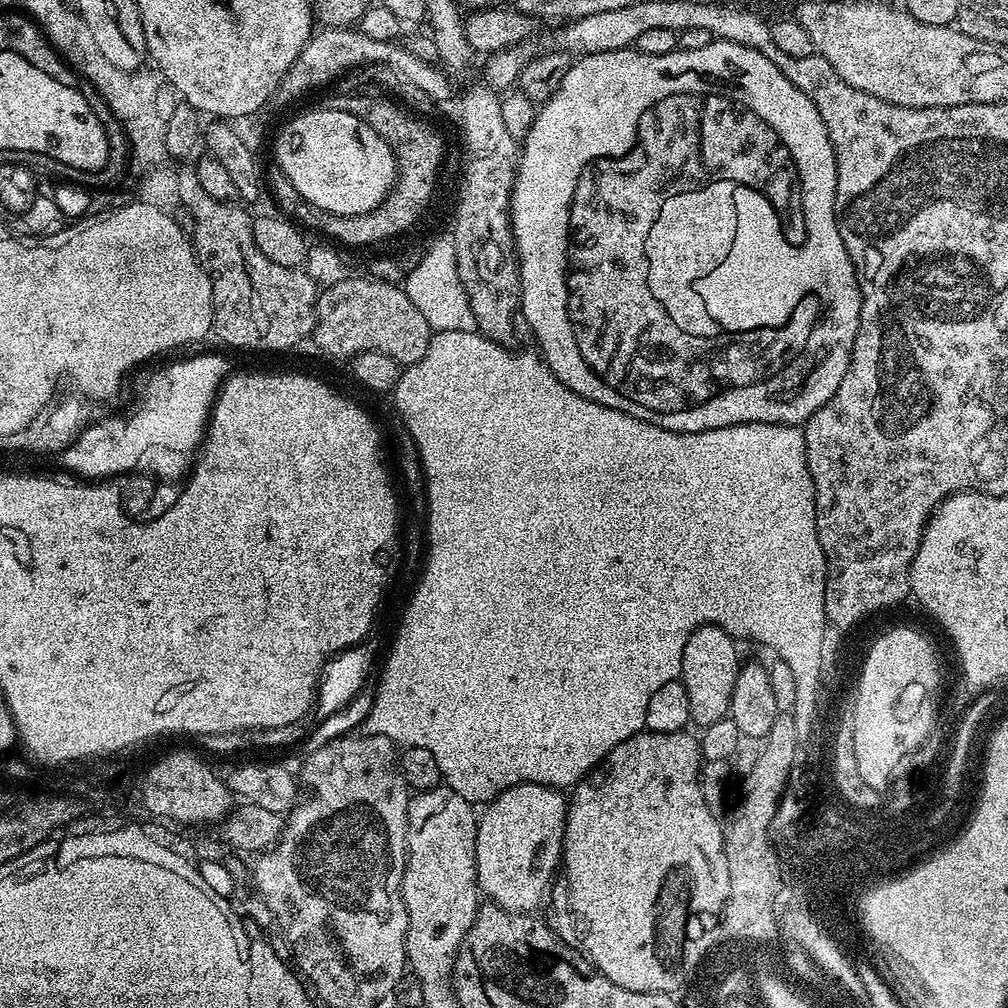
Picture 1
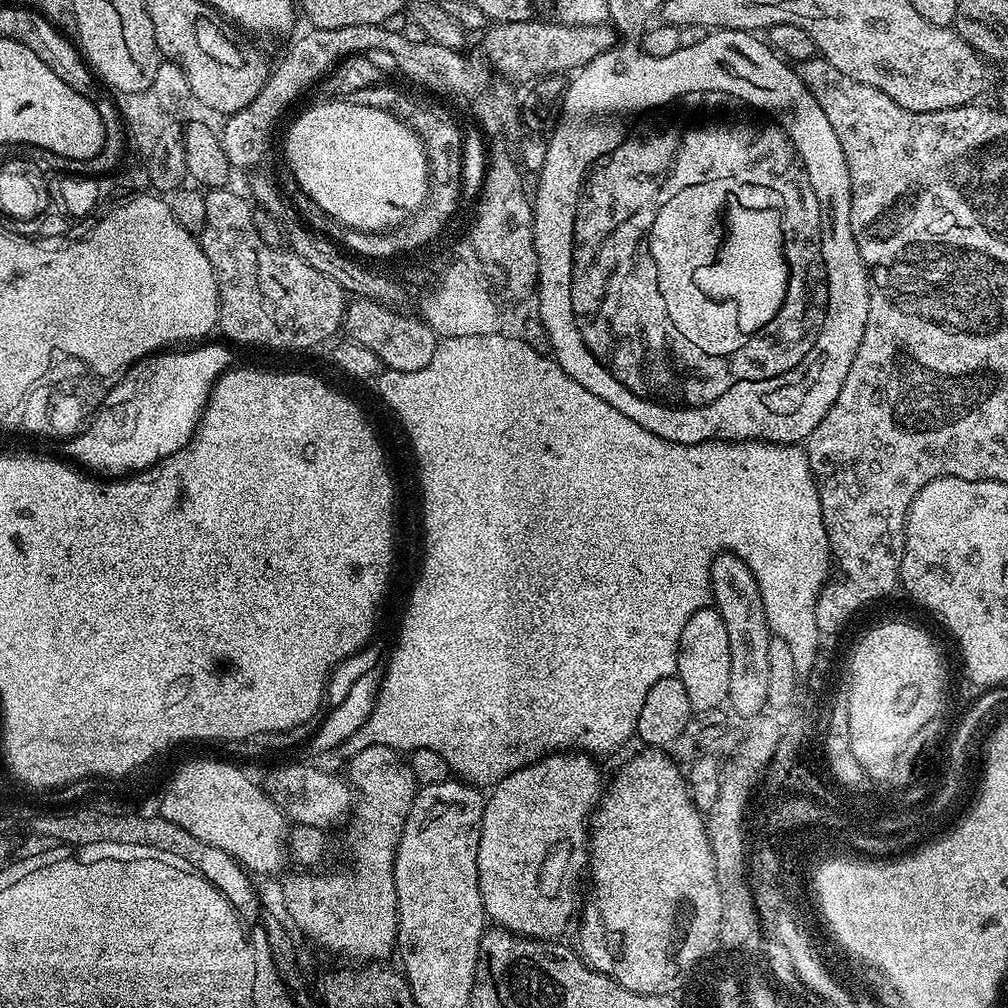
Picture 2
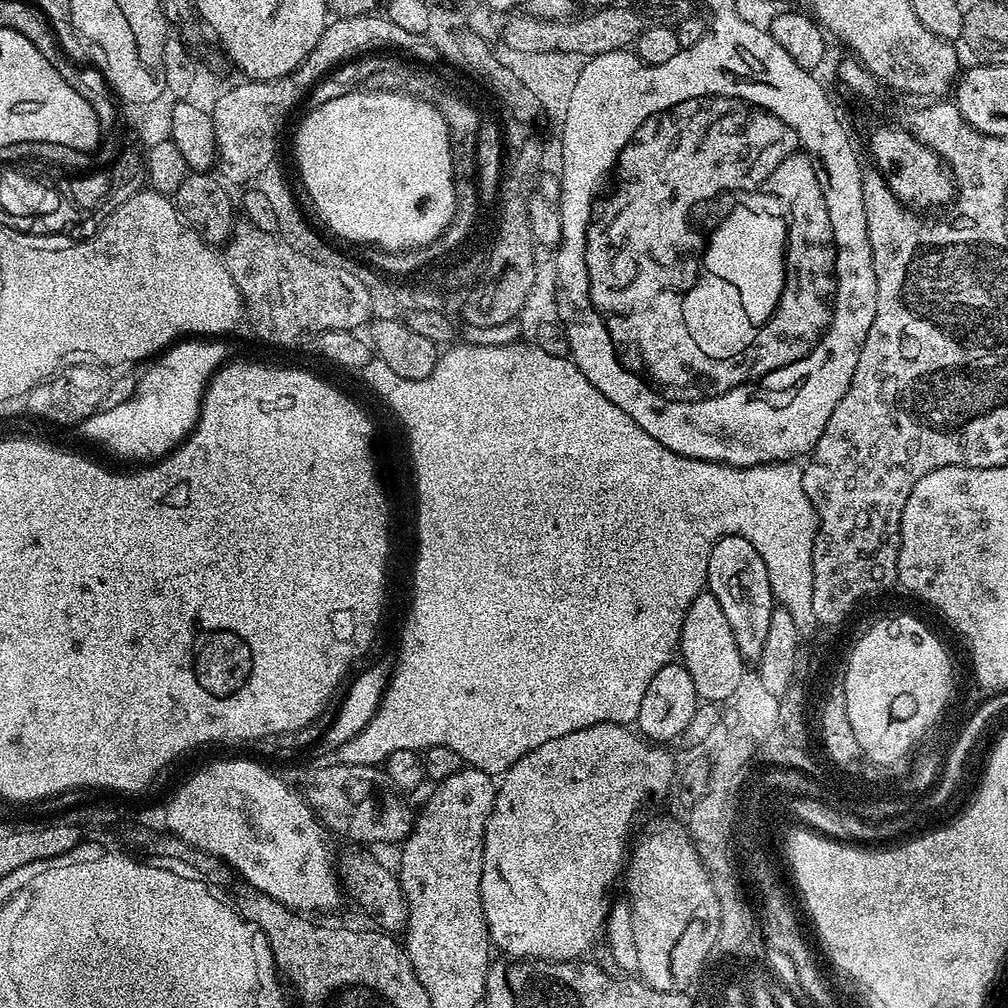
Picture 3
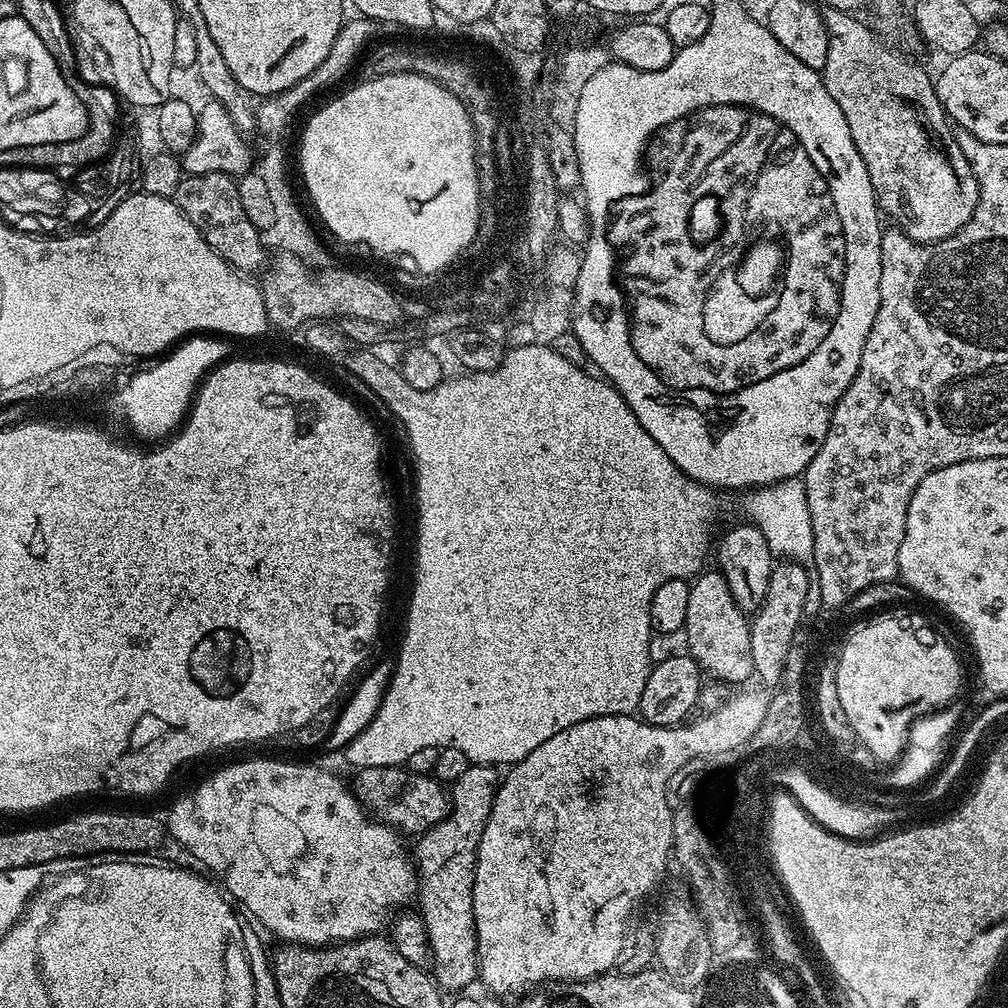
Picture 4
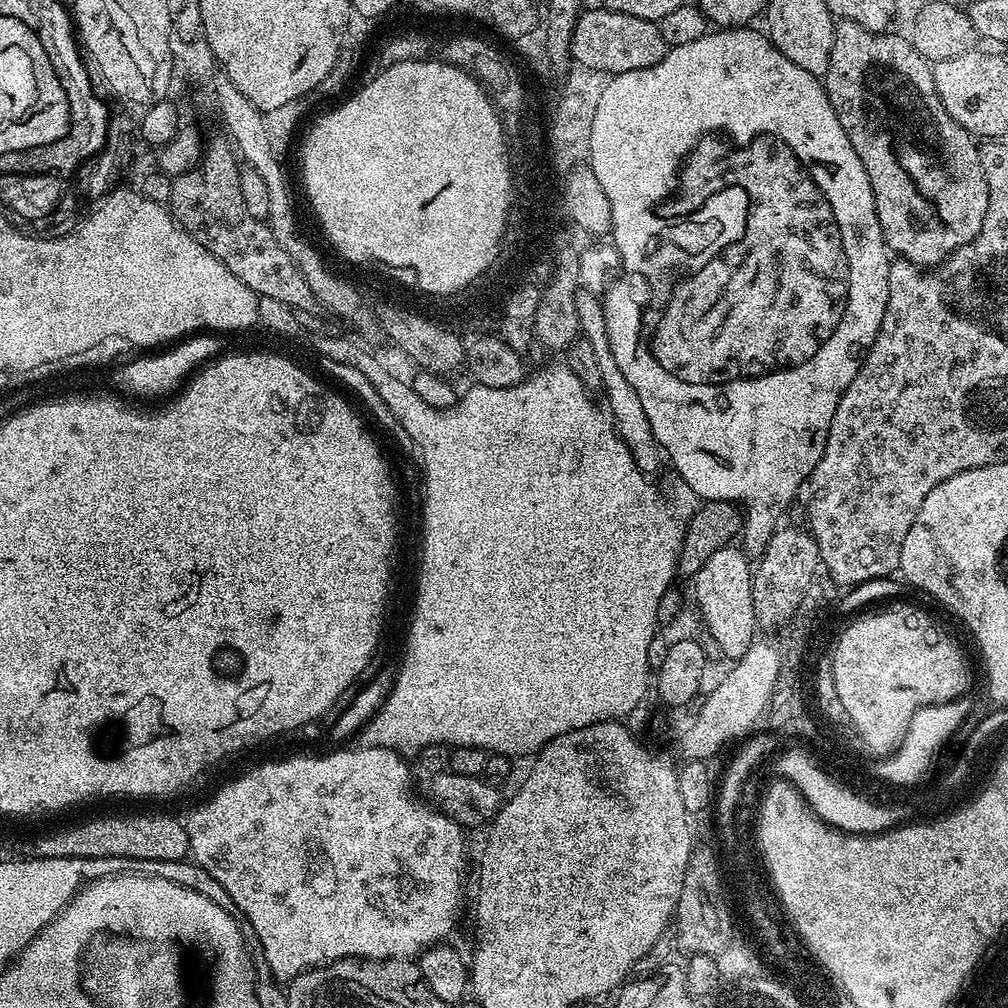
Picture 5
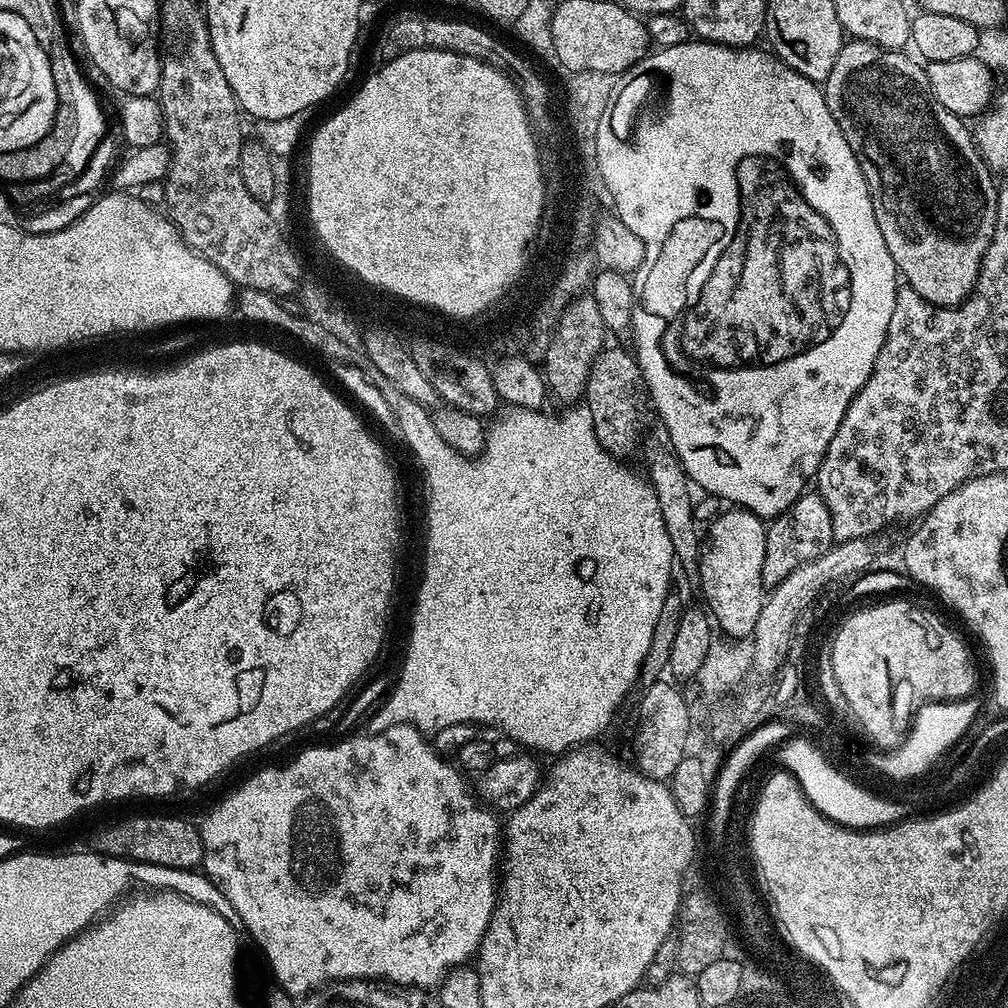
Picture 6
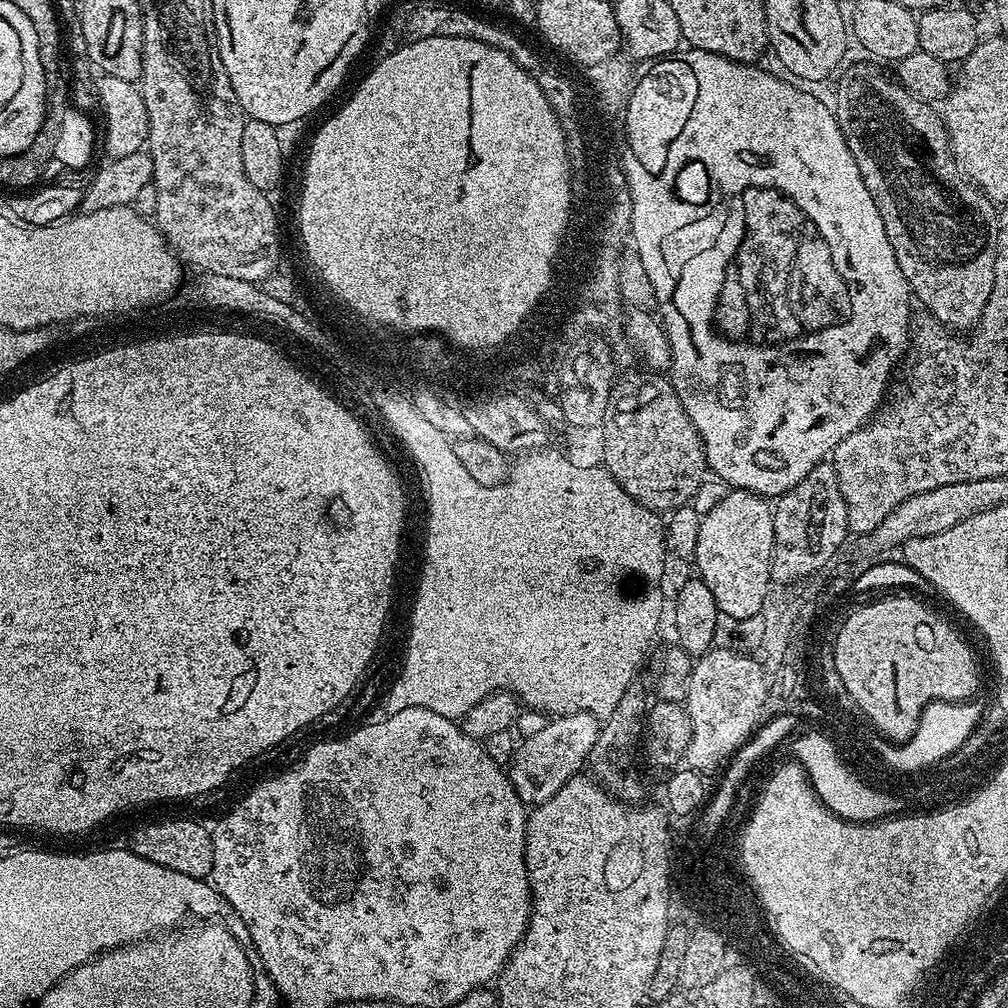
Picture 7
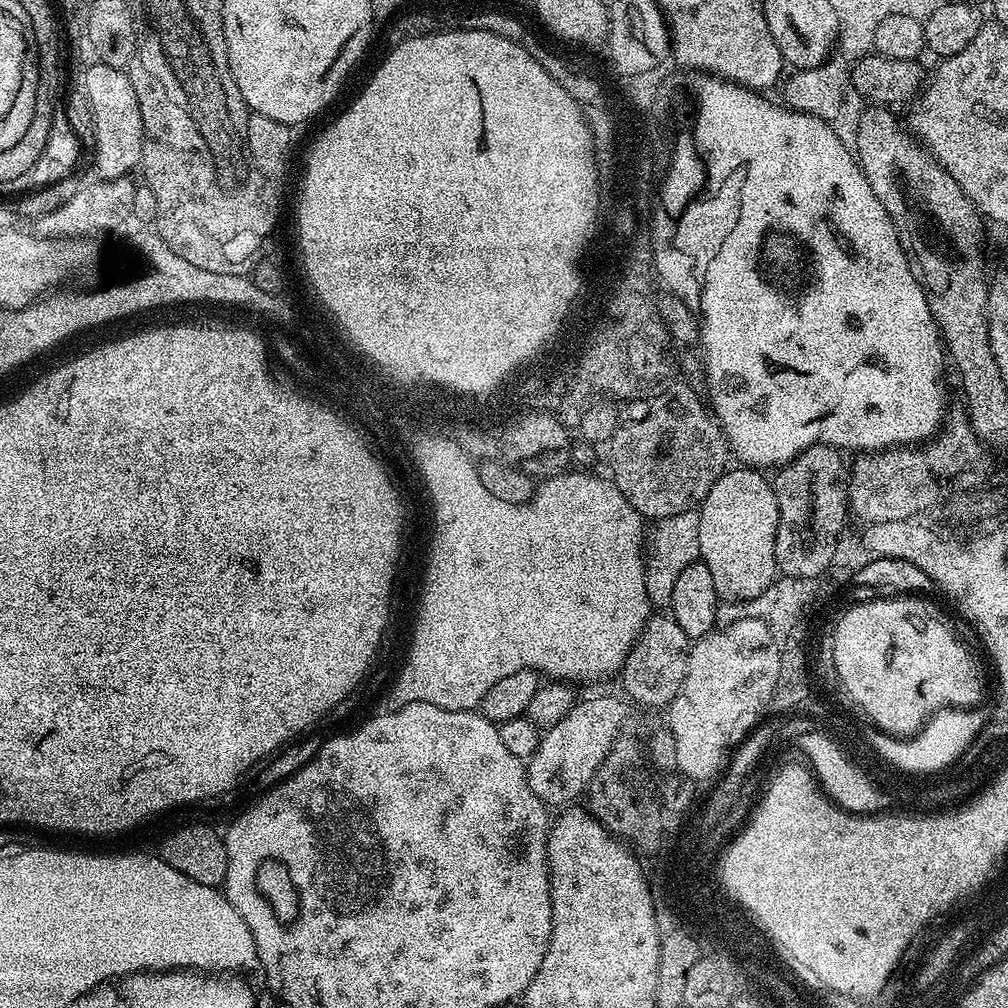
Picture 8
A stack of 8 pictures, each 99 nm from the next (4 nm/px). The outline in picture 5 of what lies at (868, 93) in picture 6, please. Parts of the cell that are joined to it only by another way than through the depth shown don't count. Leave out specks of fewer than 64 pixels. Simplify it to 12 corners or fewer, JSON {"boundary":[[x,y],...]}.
{"boundary":[[837,19],[822,83],[884,242],[928,270],[986,174],[911,40]]}

